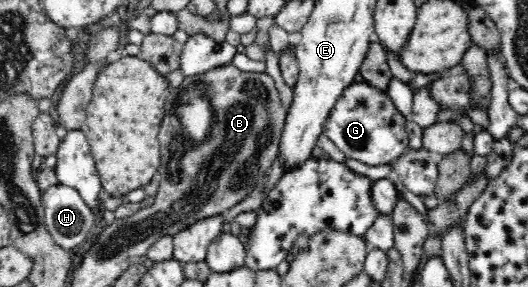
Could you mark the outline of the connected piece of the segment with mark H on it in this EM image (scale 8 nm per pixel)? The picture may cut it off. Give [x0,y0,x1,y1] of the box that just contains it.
[42,184,100,251]

